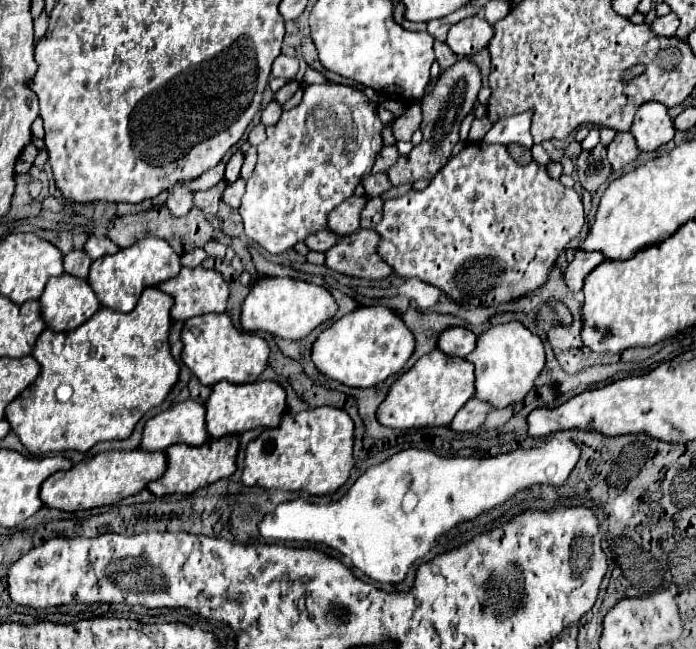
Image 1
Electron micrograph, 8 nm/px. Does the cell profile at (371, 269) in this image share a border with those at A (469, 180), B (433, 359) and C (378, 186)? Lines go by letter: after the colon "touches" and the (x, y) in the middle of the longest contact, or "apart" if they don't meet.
A: touches (378, 253)
B: apart
C: apart

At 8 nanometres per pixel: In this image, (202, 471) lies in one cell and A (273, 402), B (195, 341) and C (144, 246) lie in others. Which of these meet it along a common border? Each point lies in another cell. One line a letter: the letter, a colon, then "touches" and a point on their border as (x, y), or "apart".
A: touches (223, 436)
B: apart
C: apart

